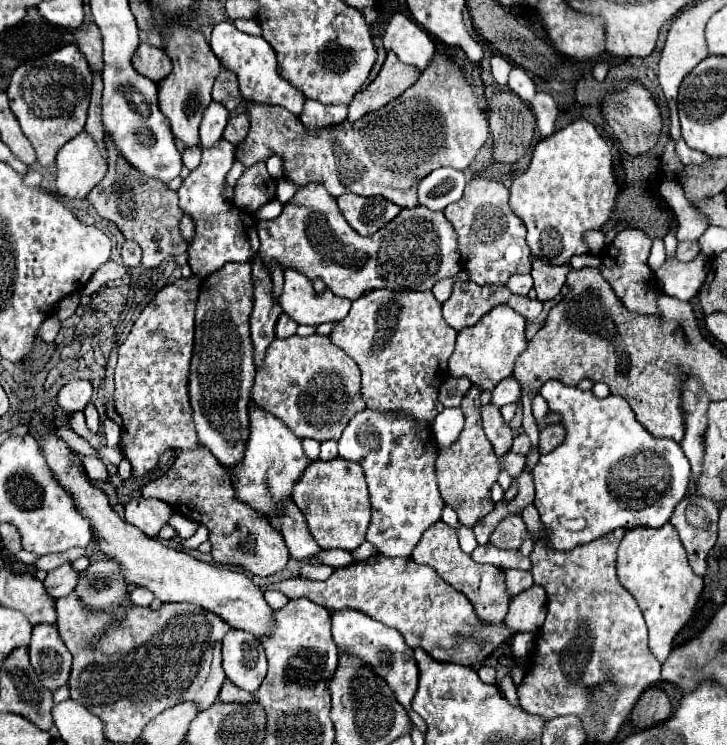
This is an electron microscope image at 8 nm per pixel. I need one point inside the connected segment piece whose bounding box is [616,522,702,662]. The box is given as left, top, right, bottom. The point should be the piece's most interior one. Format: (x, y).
(652, 565)

